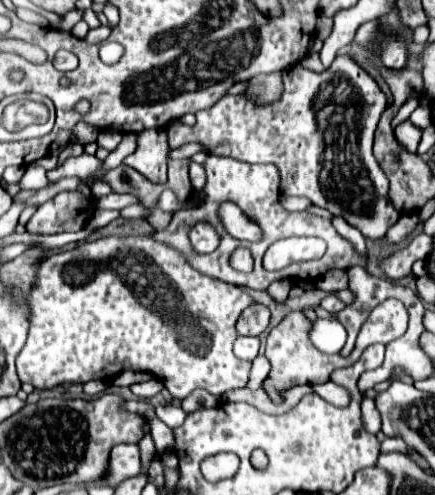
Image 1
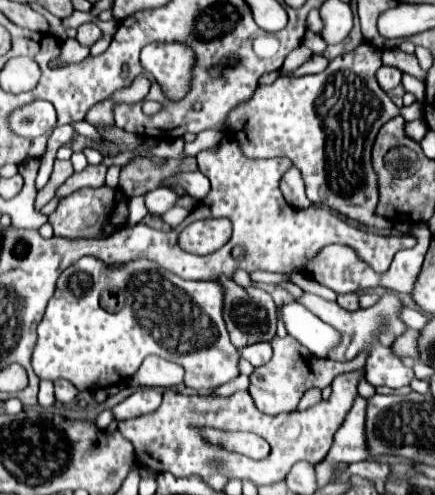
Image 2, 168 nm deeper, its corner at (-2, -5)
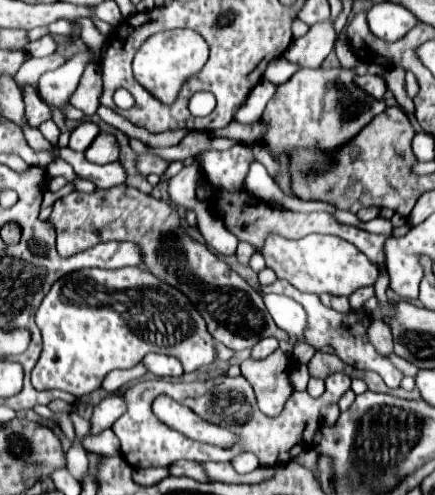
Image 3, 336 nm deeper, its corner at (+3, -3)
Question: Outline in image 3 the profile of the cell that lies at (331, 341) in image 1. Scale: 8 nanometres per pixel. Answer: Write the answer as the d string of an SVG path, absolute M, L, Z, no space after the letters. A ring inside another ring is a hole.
M263 295L263 301L275 325L289 335L289 345L295 347L297 341L305 335L307 327L305 309L285 295Z

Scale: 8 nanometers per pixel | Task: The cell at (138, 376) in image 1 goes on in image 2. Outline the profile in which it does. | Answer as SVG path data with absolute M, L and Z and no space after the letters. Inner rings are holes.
M150 355L144 359L140 369L134 373L134 377L130 379L130 385L176 387L182 383L182 379L184 379L184 369L180 369L180 365Z

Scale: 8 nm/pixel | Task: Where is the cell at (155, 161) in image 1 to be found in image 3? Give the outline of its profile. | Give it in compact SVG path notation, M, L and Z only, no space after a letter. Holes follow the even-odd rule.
M99 133L91 147L85 151L85 157L91 159L93 163L115 162L119 158L120 146L117 139L110 133Z

